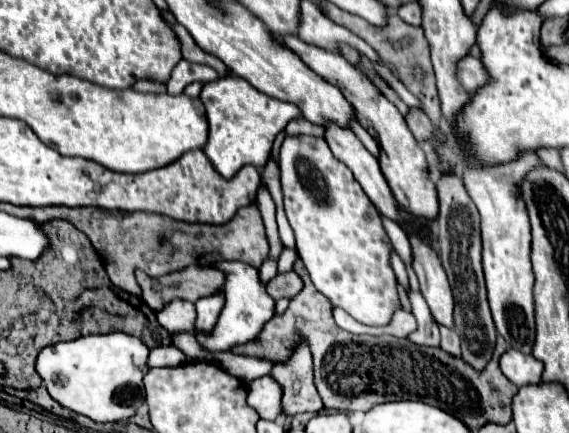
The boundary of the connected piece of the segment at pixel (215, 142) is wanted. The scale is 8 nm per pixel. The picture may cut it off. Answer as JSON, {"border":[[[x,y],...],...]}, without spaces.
{"border":[[[236,75],[206,83],[200,99],[206,107],[210,125],[210,137],[204,153],[210,157],[210,161],[214,161],[214,167],[224,177],[232,177],[232,173],[238,171],[240,165],[254,165],[262,169],[270,159],[276,135],[284,131],[284,127],[292,119],[302,119],[302,111],[296,105],[266,97],[264,93],[258,93],[252,85],[248,85],[248,81],[242,81]]]}

